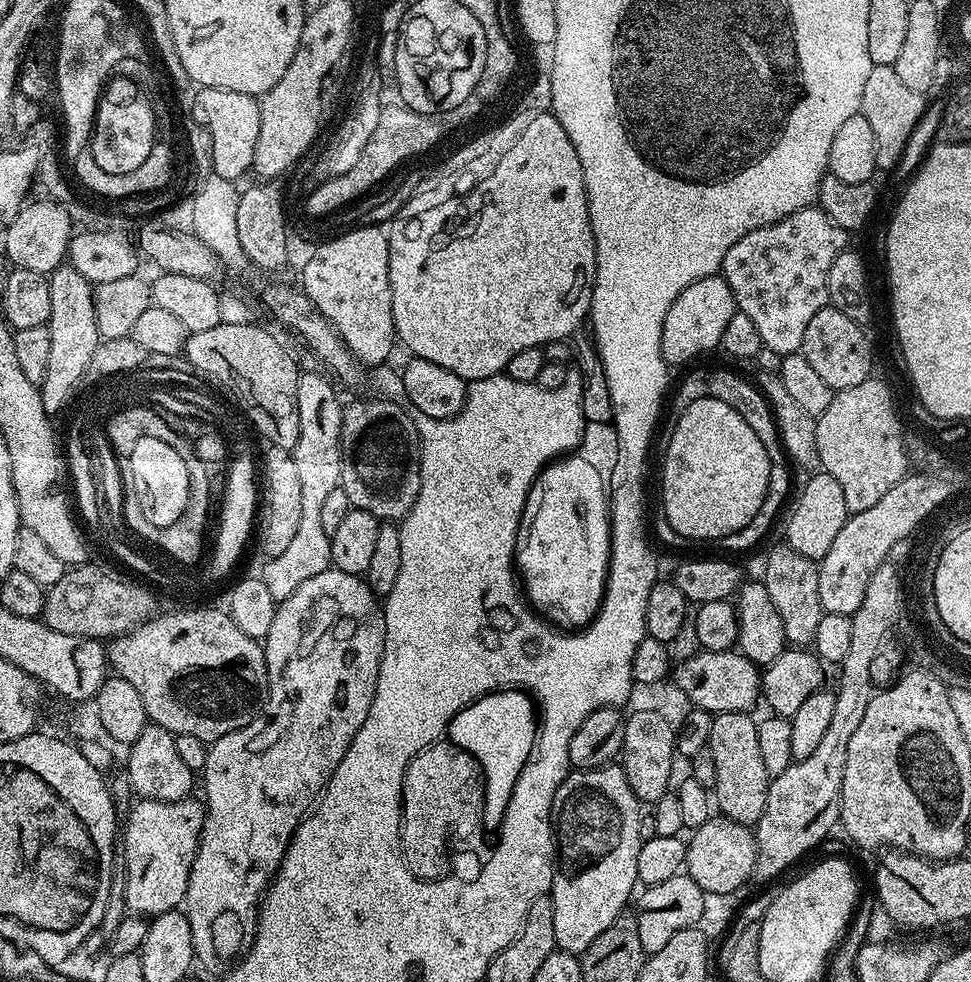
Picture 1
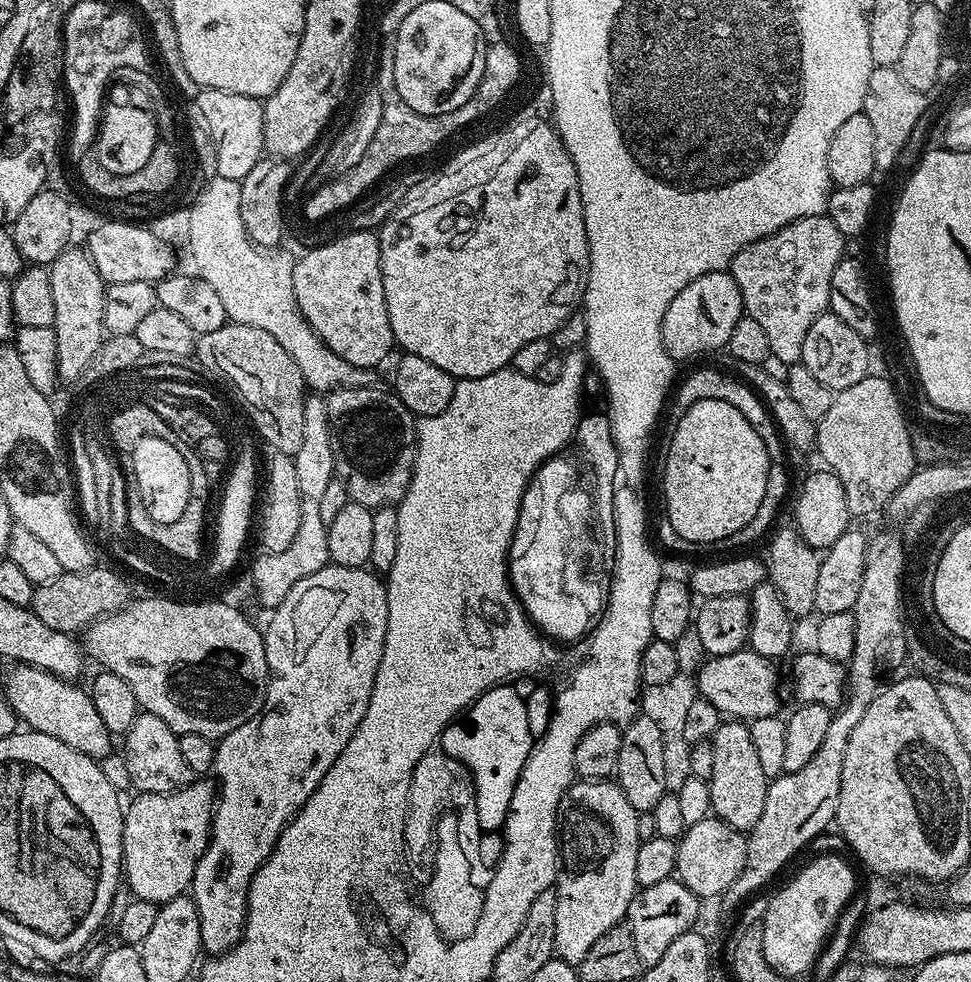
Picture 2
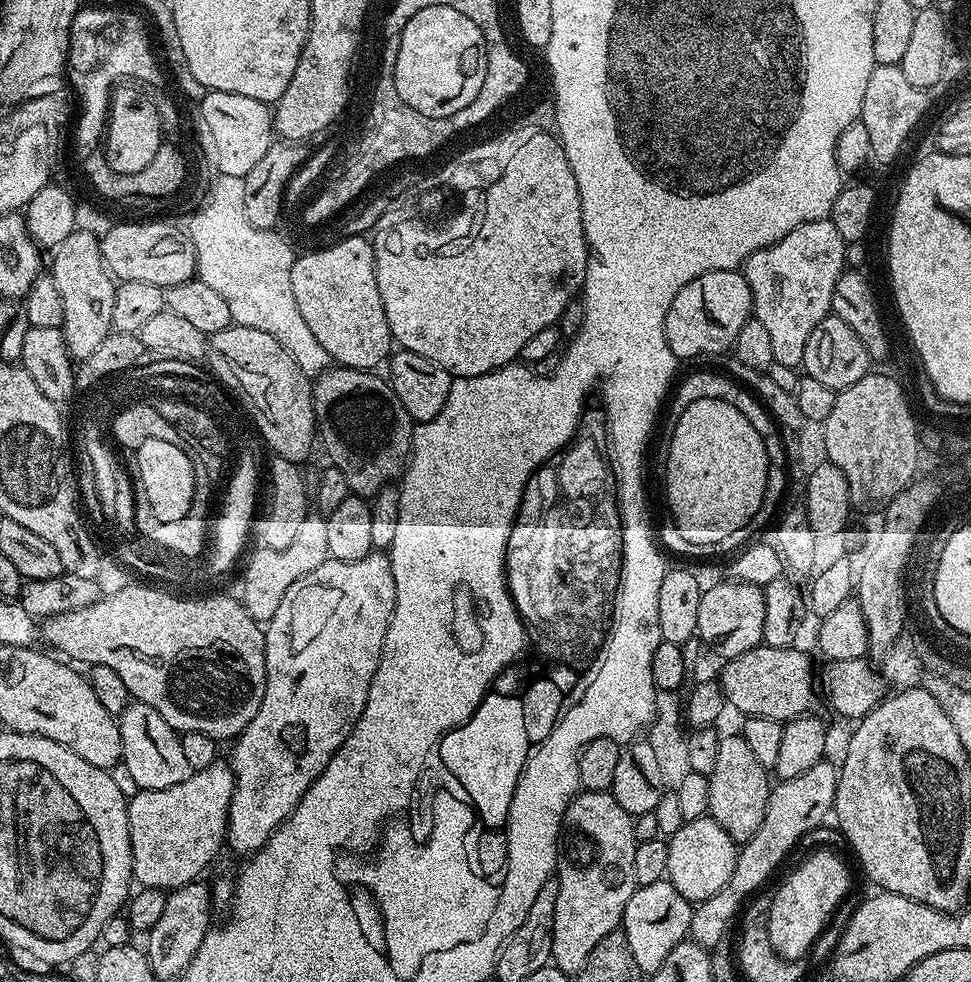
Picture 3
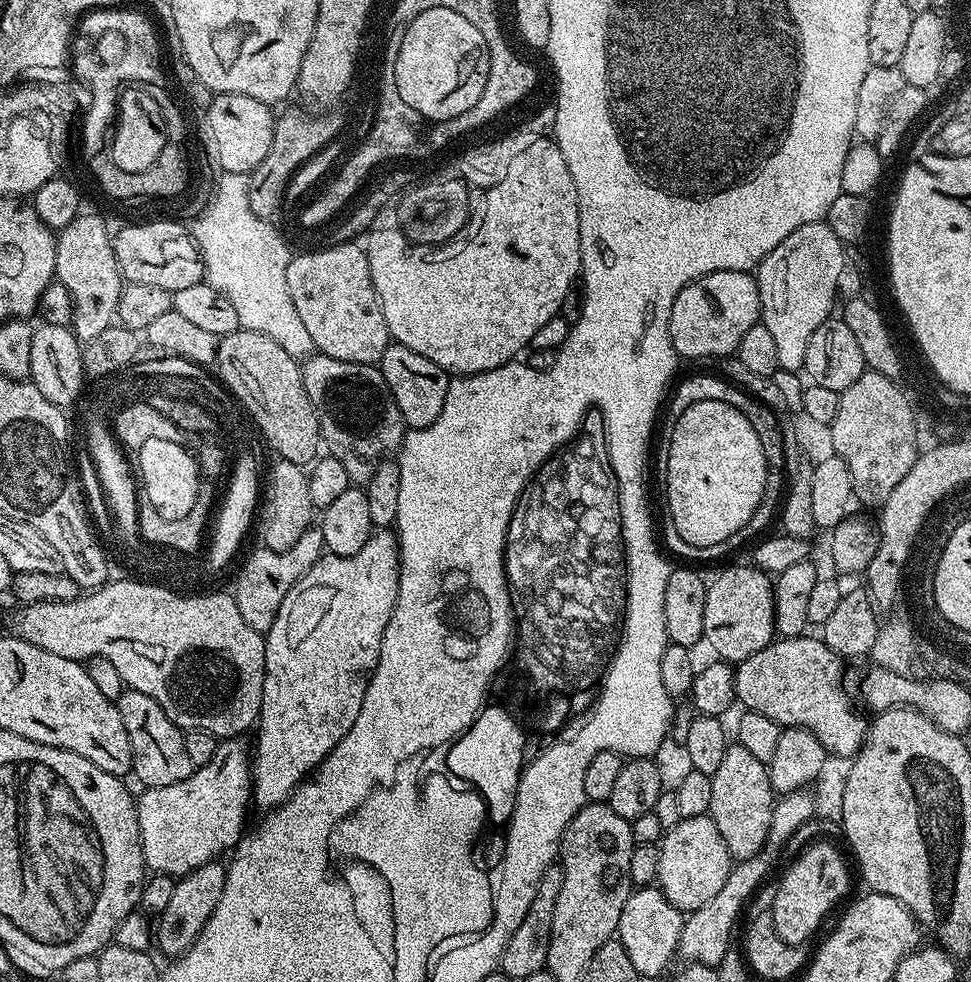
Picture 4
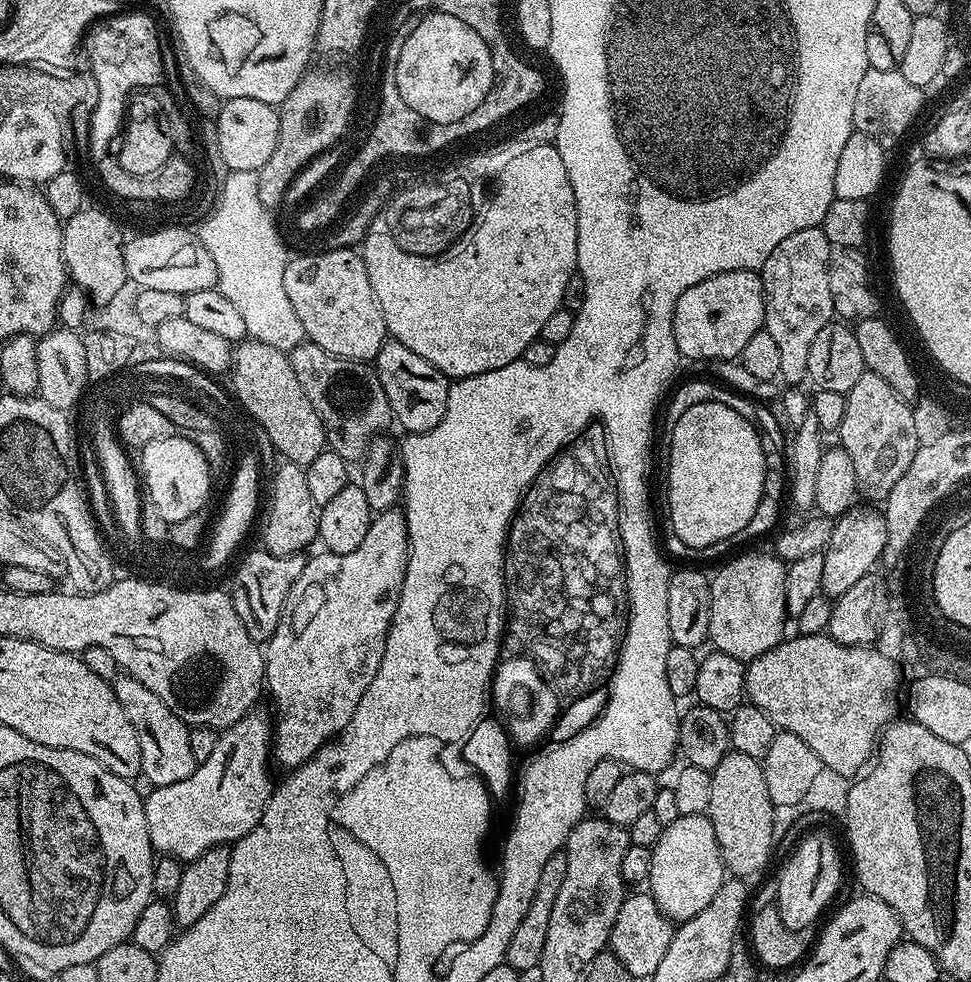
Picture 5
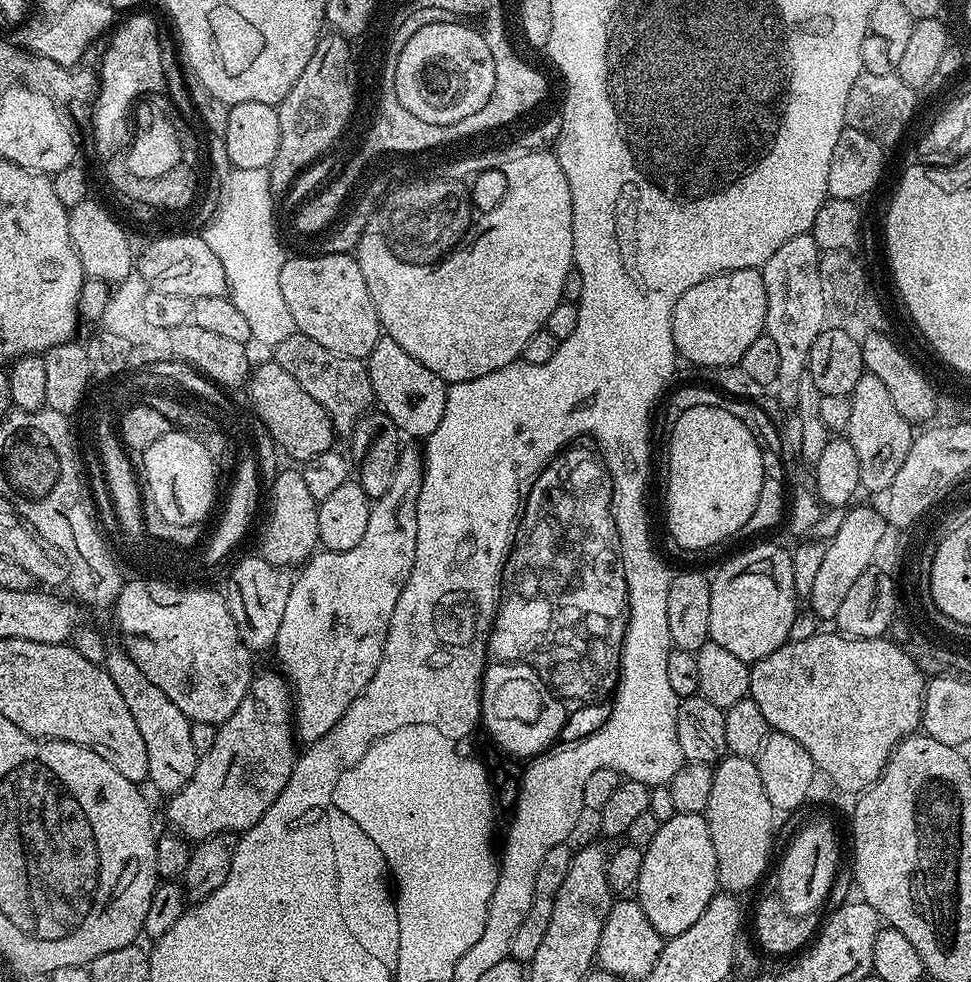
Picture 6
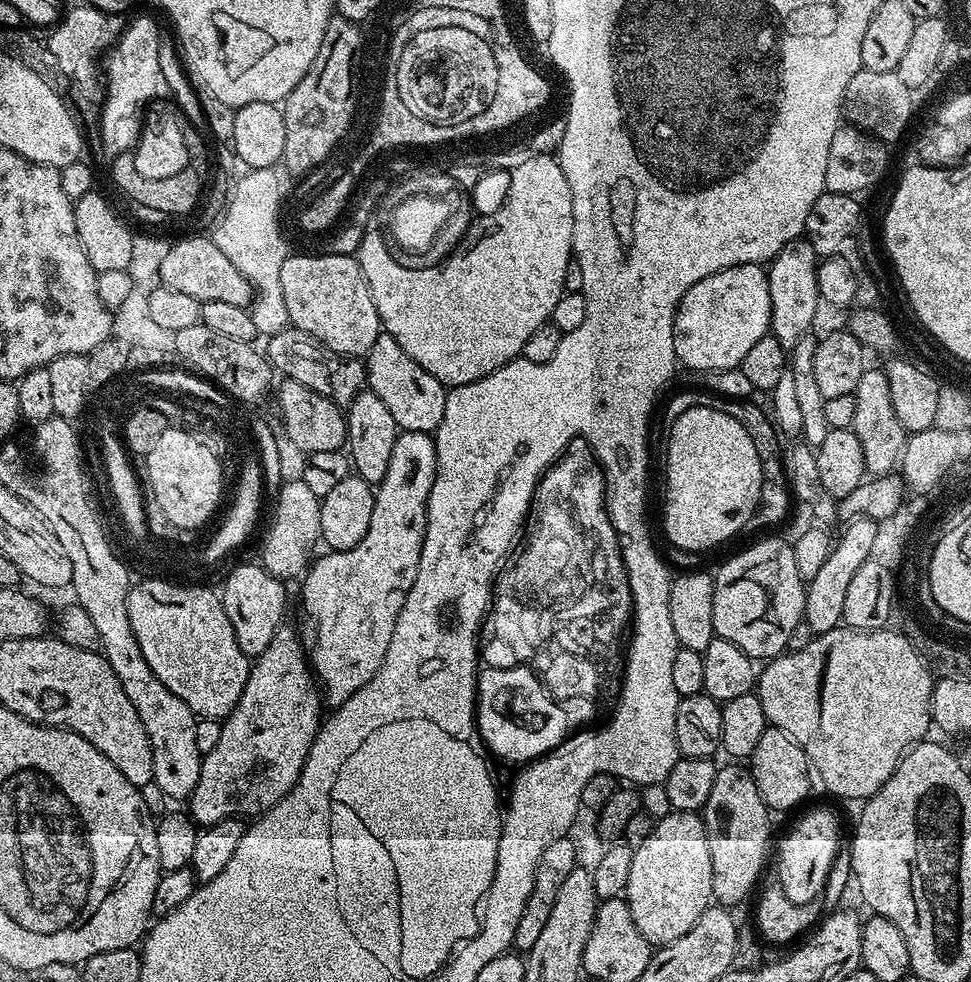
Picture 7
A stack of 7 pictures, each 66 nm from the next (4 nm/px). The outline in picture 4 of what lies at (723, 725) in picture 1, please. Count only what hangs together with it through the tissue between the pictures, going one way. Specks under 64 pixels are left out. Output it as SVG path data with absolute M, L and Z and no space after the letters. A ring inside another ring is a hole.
M732 742L711 778L708 815L714 826L718 826L718 834L722 834L733 861L739 862L756 856L763 851L764 843L768 840L774 807L767 764L758 762L758 758L754 758L754 754L750 754L750 750L746 750L739 742Z

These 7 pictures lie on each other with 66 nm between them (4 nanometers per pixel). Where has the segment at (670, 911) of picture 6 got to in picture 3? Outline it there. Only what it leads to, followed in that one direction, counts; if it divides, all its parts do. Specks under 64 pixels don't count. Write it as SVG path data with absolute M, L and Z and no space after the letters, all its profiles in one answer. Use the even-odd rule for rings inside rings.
M711 815L703 816L697 820L684 821L678 834L667 837L667 841L668 874L666 879L672 883L674 890L678 890L678 894L682 894L682 898L693 902L708 900L714 894L718 894L718 890L722 890L722 886L726 886L726 882L730 882L736 865L738 844L737 841L730 838L730 834L726 834L726 830L722 830L722 826L718 826L718 822L713 820Z

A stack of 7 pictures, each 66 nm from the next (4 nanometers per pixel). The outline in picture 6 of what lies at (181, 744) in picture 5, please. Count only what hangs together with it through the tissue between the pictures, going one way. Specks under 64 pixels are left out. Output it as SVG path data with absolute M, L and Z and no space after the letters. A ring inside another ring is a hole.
M113 647L108 656L104 659L103 667L108 669L110 678L114 678L114 686L122 693L122 698L126 698L126 706L130 710L130 715L134 718L134 723L138 725L138 730L142 734L142 742L146 742L146 758L148 759L148 779L158 786L161 794L171 794L180 792L186 782L196 769L198 753L194 750L194 742L190 738L192 721L138 670L138 666L128 657L127 651L123 647Z

